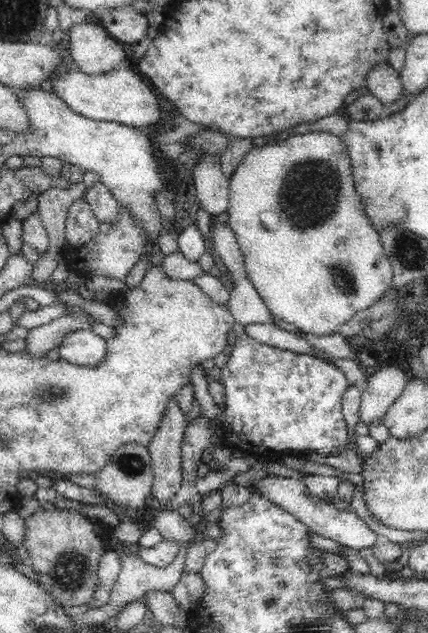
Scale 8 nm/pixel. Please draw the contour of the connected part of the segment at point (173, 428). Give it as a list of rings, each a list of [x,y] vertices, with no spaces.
[[[174,398],[170,404],[167,404],[167,412],[160,422],[160,428],[158,428],[158,432],[156,432],[150,445],[147,447],[151,457],[153,471],[151,494],[155,496],[156,500],[159,500],[162,505],[168,505],[170,500],[172,500],[181,489],[183,480],[181,449],[187,424],[188,419],[180,413],[178,403],[176,403],[176,398]]]

